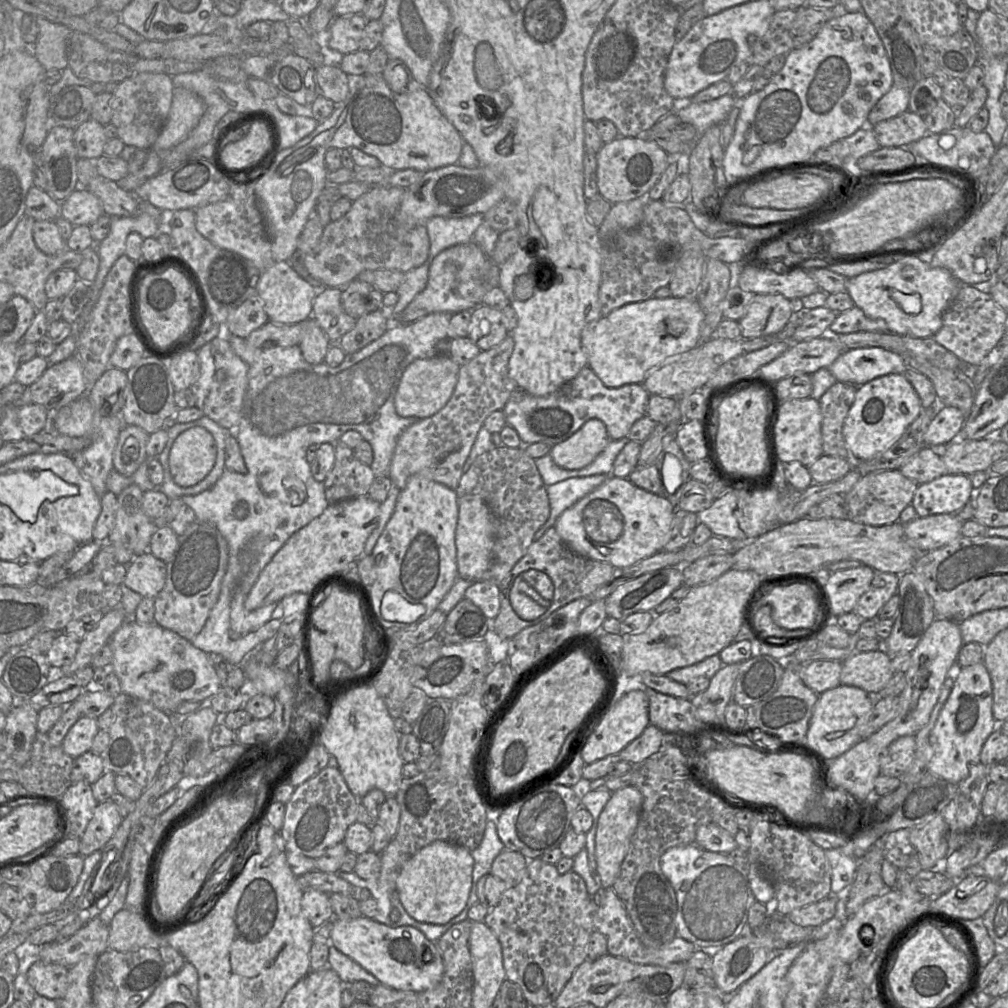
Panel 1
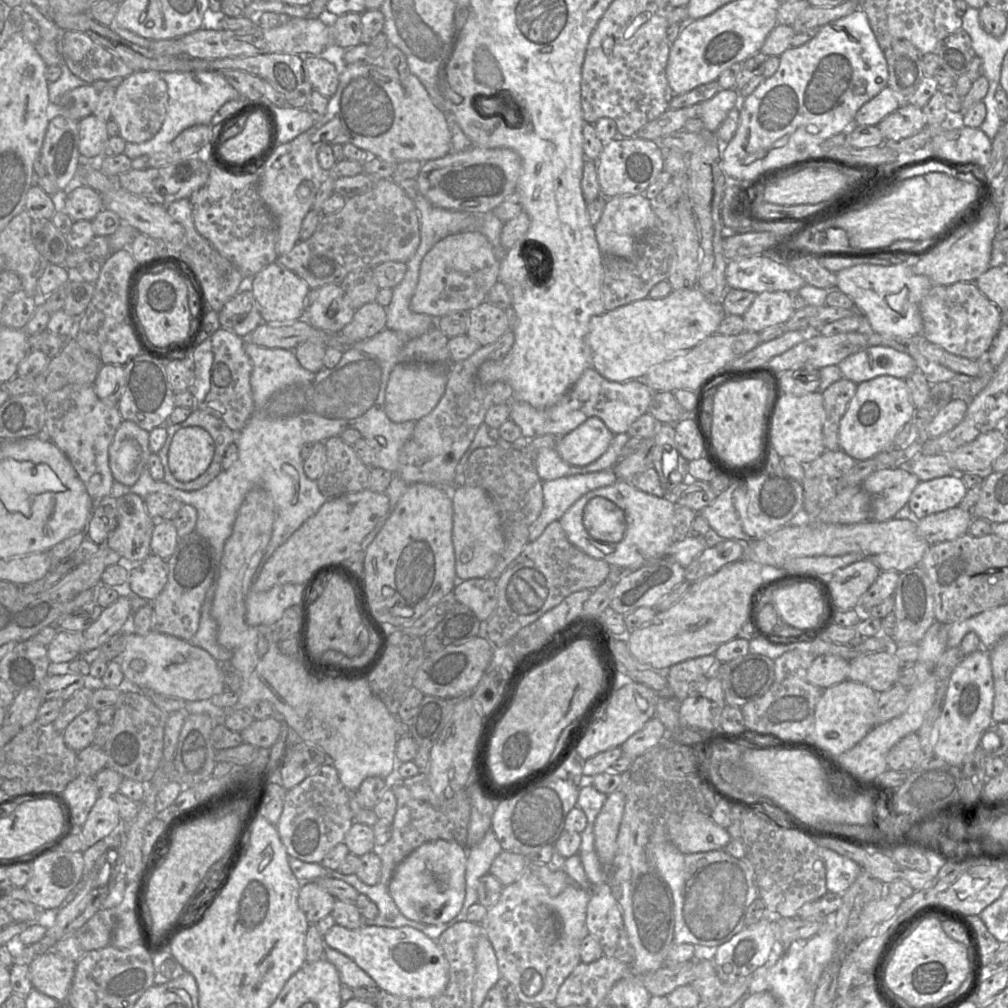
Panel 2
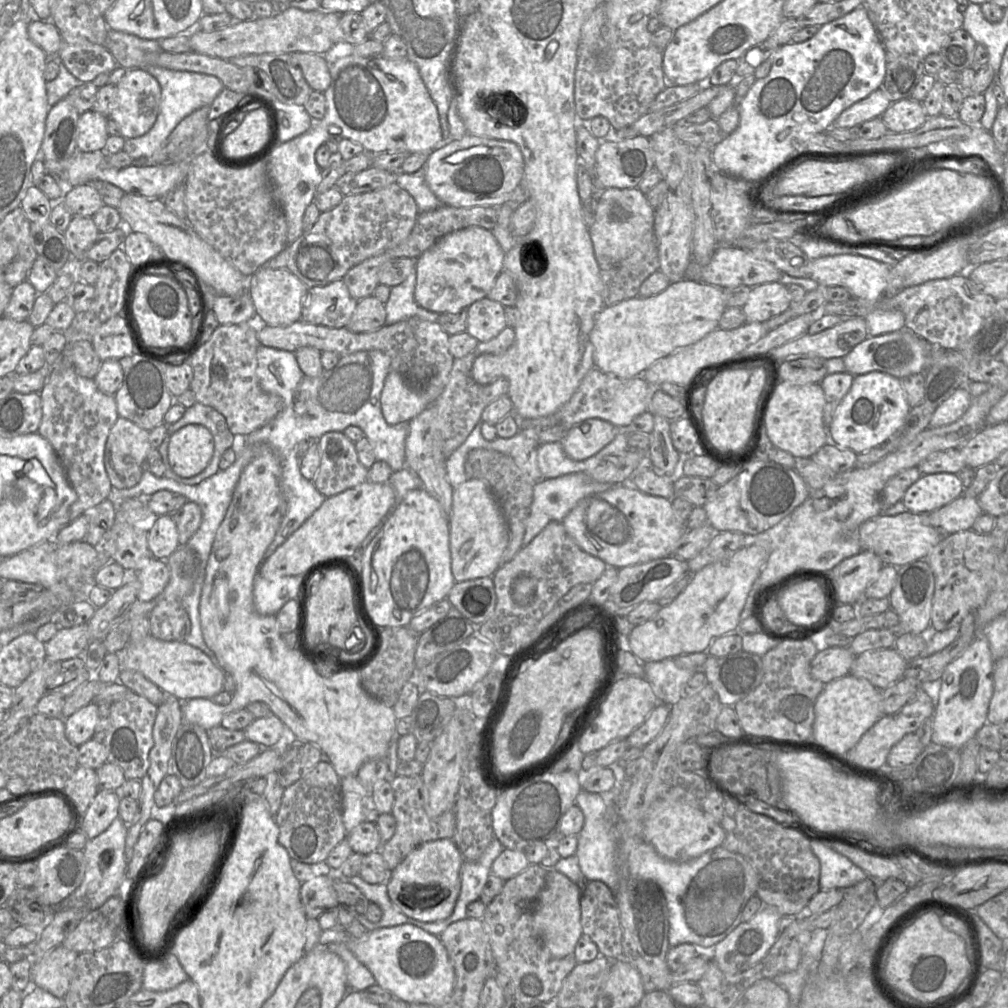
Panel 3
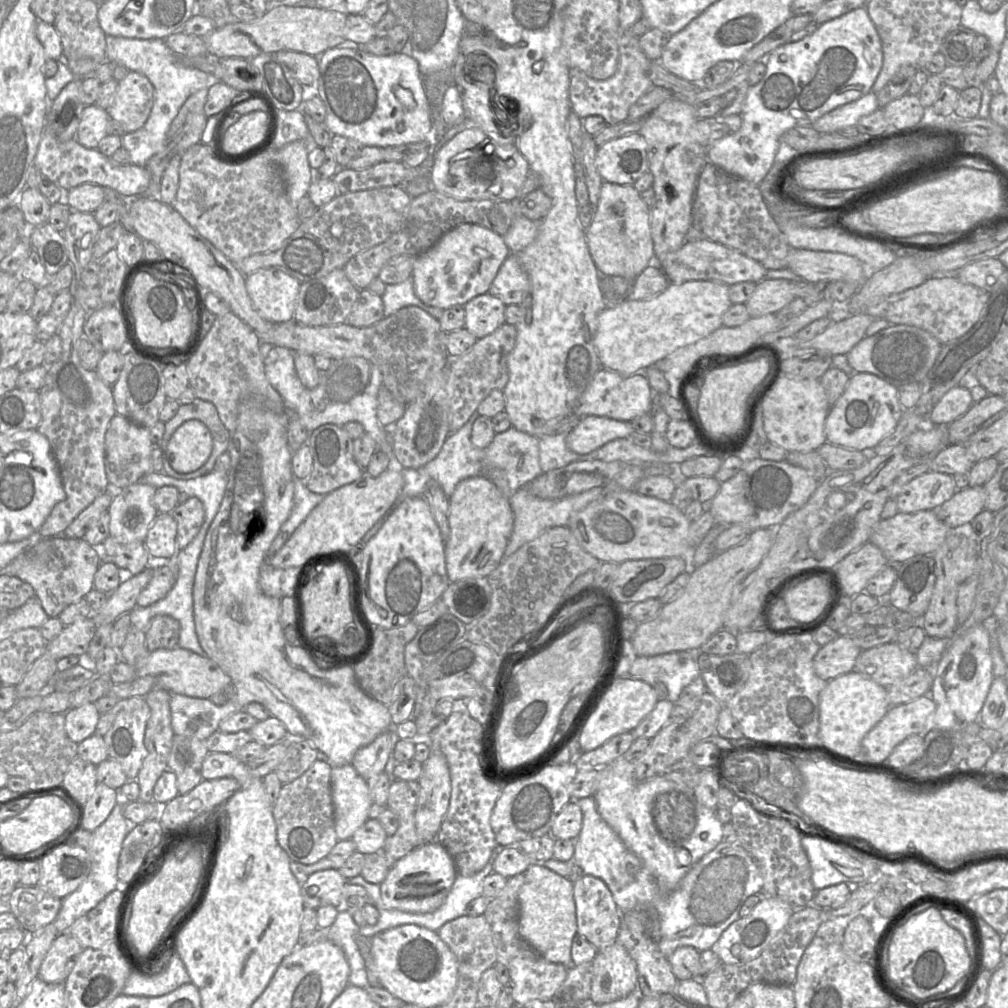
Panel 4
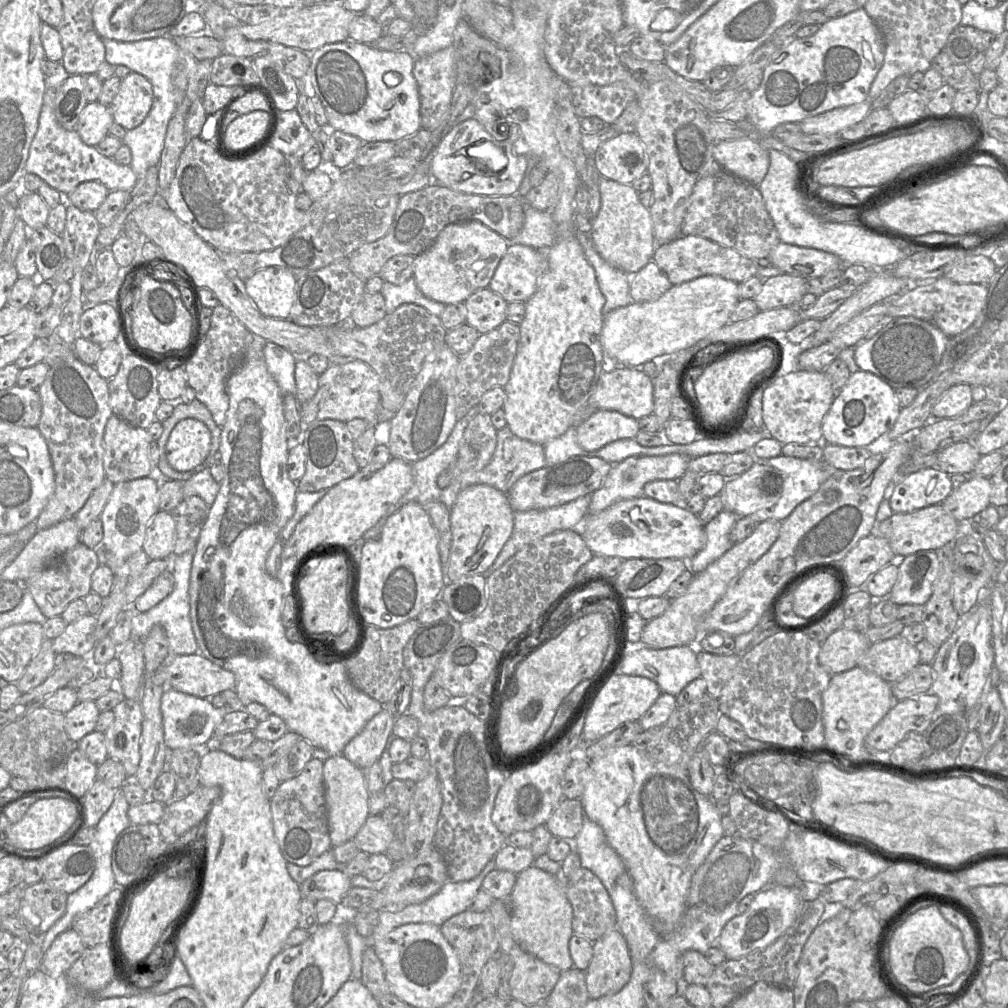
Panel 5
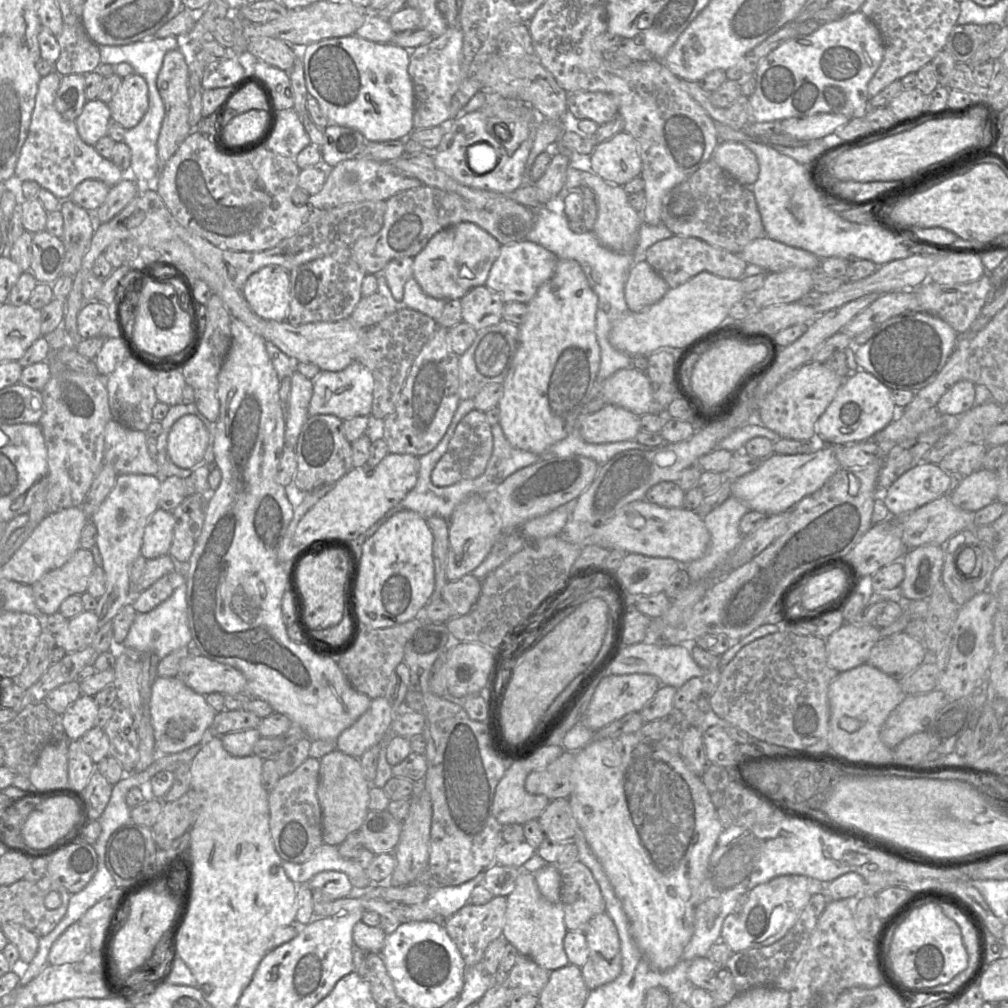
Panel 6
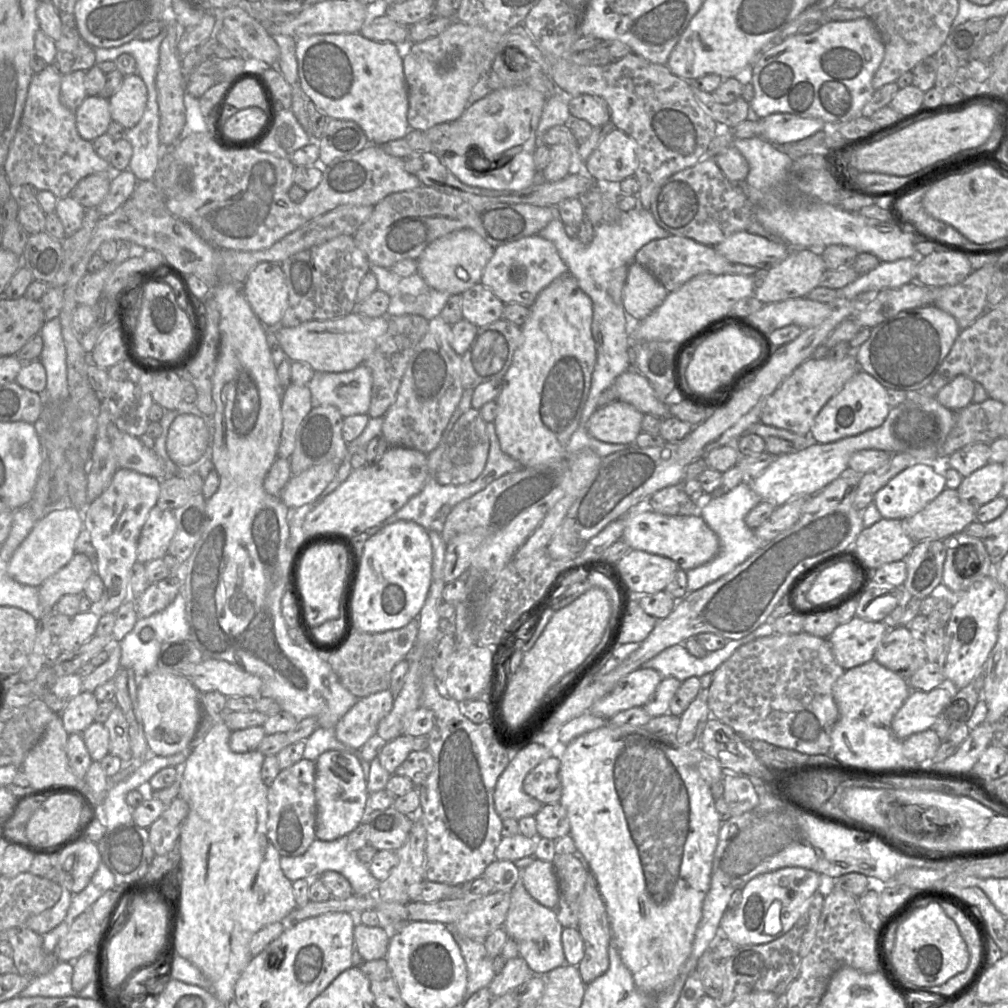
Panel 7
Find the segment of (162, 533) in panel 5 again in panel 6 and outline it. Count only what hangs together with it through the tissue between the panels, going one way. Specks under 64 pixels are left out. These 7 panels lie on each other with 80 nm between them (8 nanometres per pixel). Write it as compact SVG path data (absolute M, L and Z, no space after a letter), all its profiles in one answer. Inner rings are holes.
M158 508L145 527L140 555L149 560L169 554L174 527L172 512Z

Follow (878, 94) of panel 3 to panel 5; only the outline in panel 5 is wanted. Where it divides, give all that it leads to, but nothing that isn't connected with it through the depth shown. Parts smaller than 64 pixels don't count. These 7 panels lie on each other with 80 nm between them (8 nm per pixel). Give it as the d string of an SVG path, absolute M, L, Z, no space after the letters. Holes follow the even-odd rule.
M867 99L808 117L798 124L803 134L838 134L852 124L863 122L870 111L871 100Z

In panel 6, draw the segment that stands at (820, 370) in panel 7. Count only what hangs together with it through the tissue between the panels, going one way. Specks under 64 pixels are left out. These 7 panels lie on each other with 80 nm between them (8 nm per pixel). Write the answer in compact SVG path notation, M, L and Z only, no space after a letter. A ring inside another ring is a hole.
M811 361L782 381L762 400L758 421L782 438L814 440L817 421L833 401L844 380L824 363Z

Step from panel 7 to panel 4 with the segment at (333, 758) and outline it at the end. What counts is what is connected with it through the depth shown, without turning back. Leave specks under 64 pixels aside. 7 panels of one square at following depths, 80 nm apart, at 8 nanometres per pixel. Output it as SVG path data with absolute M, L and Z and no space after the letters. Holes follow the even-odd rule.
M352 764L332 767L330 780L335 832L339 840L349 840L369 819L373 802L367 782Z

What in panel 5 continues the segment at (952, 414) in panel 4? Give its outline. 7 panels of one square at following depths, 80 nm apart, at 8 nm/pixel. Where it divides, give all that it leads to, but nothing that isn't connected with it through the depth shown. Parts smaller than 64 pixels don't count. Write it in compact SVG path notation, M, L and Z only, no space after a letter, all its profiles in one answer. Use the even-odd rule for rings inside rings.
M961 383L950 387L932 408L932 419L957 416L974 403L972 386Z

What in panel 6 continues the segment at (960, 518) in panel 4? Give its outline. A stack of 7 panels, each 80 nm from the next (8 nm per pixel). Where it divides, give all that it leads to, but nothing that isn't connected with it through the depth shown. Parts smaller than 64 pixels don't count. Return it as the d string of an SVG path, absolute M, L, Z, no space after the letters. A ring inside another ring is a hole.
M981 468L965 476L949 497L955 506L976 512L997 500L997 492L997 471Z

